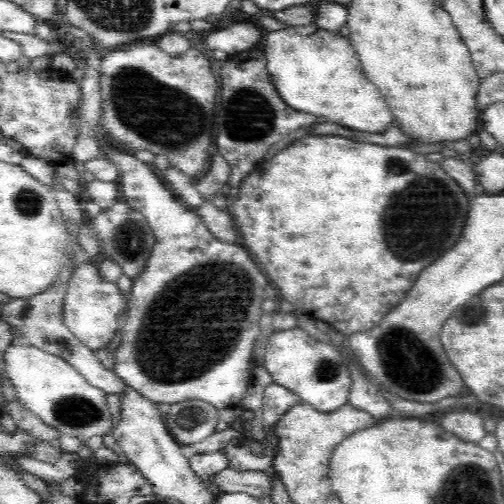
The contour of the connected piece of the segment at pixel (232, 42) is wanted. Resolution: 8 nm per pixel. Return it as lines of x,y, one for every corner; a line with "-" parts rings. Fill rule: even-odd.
251,18
234,23
225,30
208,34
203,42
210,53
214,50
222,50
231,55
259,45
261,34
264,33
266,32
258,27
254,18

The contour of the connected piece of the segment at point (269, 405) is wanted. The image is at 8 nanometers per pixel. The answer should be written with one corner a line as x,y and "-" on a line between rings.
272,383
265,388
262,418
268,431
276,425
288,409
296,404
303,403
296,393
280,384

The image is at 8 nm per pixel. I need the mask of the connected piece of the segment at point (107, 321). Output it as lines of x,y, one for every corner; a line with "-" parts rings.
79,264
68,282
66,296
63,302
64,323
72,334
84,343
84,346
97,351
107,347
118,330
118,314
124,308
124,294
120,294
114,282
106,282
100,278
98,268
94,264

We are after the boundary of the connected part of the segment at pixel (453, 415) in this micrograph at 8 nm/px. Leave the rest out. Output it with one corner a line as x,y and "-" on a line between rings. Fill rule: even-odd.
464,409
445,410
441,412
439,423
450,433
464,441
479,444
487,435
485,420
479,413

